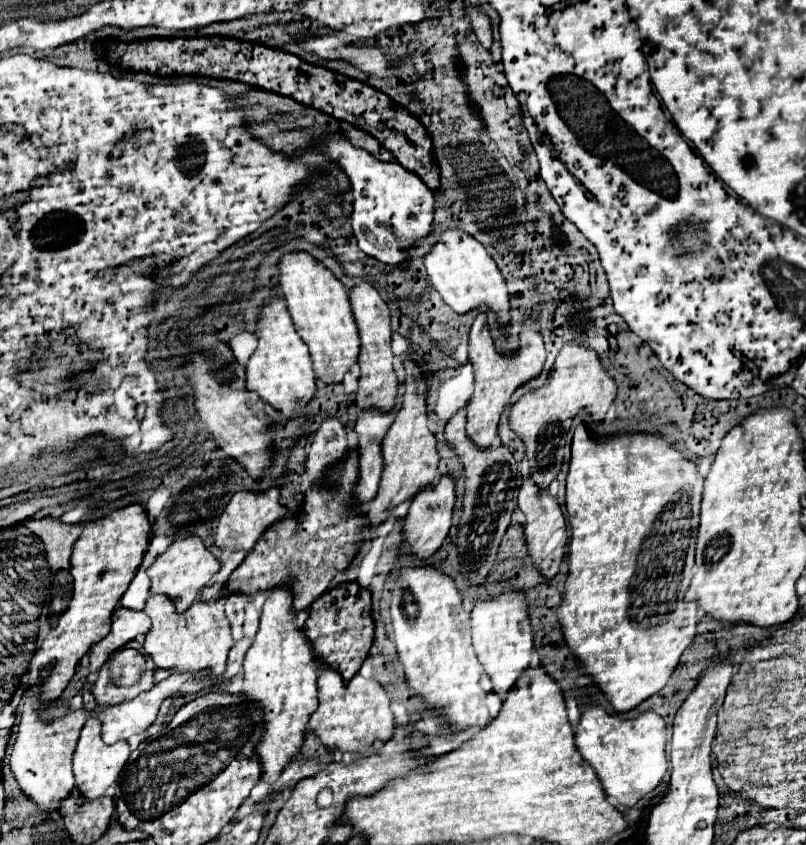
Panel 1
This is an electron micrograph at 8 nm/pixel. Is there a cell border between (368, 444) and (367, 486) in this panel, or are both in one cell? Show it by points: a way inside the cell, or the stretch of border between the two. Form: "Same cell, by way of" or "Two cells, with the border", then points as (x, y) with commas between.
Same cell, by way of (365, 465)

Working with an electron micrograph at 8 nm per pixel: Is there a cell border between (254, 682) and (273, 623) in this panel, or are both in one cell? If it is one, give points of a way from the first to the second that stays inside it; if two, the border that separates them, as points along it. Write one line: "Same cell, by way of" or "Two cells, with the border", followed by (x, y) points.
Same cell, by way of (264, 668)

